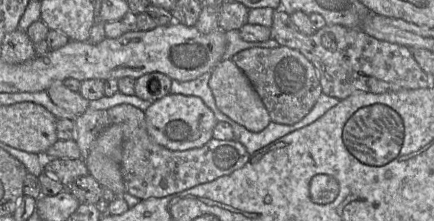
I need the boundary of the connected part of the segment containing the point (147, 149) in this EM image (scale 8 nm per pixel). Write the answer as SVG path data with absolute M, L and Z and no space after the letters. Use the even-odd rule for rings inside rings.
M119 104L108 109L87 109L74 120L76 138L81 160L86 161L90 148L98 135L107 127L119 124L123 129L123 151L121 173L126 193L141 200L162 198L211 182L221 176L230 175L241 169L251 155L235 140L210 139L199 148L172 151L157 144L148 134L145 113L130 104Z

